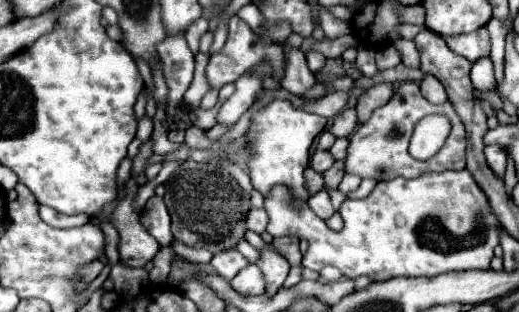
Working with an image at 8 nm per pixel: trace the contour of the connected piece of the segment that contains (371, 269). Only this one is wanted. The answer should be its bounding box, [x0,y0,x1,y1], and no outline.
[265,168,503,282]

